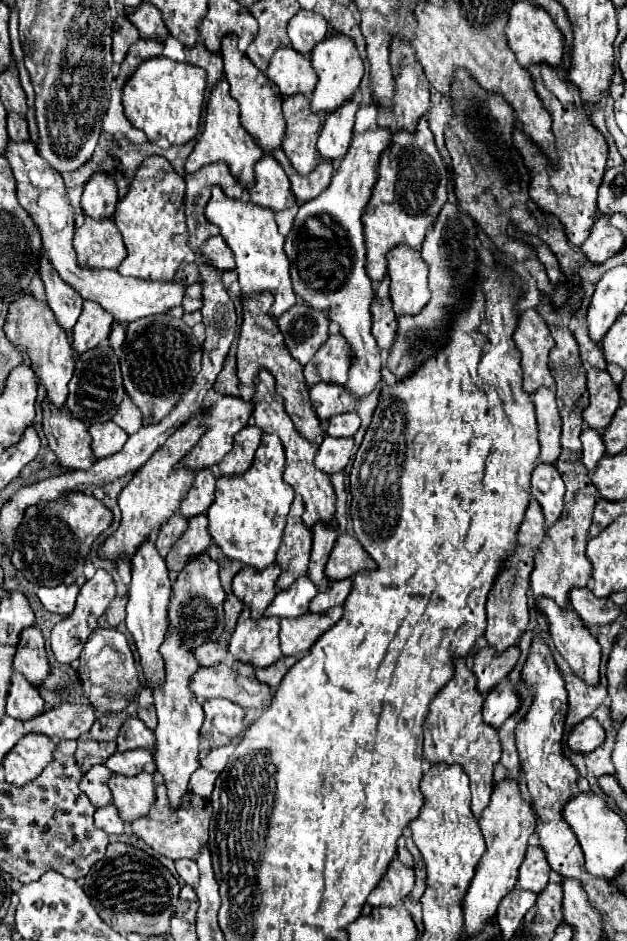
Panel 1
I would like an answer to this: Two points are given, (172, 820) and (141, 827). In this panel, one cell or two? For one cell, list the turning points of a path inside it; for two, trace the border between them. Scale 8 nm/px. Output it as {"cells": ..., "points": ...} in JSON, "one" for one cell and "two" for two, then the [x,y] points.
{"cells":"one","points":[[143,832]]}

